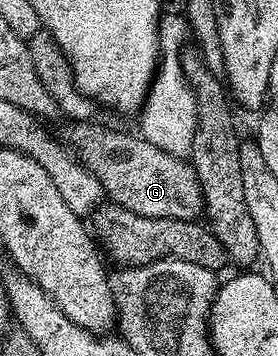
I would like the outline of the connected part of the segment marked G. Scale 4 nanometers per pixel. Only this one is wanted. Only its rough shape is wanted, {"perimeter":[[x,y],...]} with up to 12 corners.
{"perimeter":[[98,122],[63,140],[104,195],[143,218],[205,211],[188,159]]}

